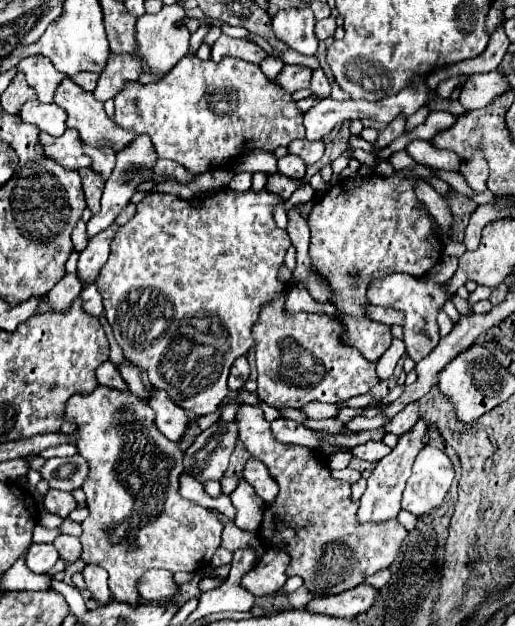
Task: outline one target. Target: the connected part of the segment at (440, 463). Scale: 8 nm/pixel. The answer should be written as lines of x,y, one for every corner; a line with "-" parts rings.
425,446
403,490
401,508
415,516
429,514
447,496
453,476
455,470
449,456
435,446

